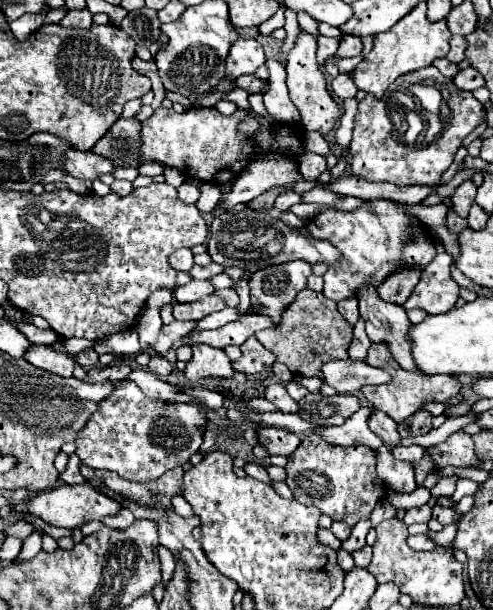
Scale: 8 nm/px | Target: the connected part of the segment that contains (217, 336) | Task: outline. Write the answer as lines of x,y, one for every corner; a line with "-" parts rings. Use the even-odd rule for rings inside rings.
244,314
238,320
222,326
222,328
216,328
216,330
198,330
198,328
194,328
190,334
176,340
172,344
172,350
178,350
180,346
196,346
196,344
208,344
212,348
224,348
228,344
240,346
250,336
254,336
258,330
264,330
264,328
272,328
272,322
268,320
268,316

